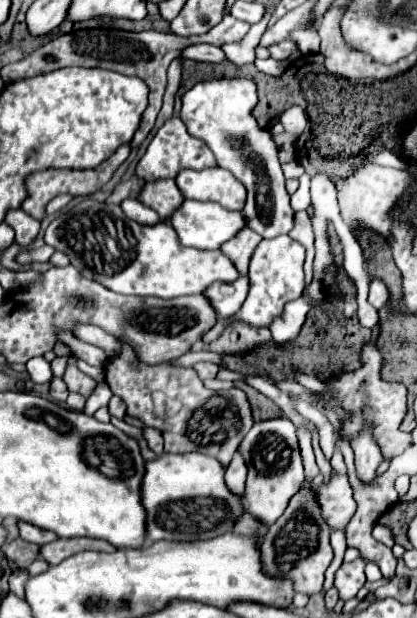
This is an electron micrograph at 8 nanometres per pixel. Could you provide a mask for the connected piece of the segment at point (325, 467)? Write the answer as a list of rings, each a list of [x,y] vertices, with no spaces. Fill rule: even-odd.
[[[315,429],[312,437],[312,446],[315,454],[316,463],[320,469],[320,473],[323,475],[323,483],[328,483],[330,481],[330,473],[332,467],[330,462],[326,460],[320,445],[319,445],[319,433],[318,429]]]

